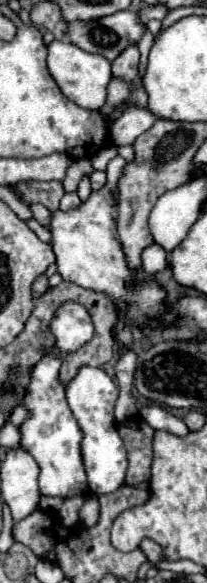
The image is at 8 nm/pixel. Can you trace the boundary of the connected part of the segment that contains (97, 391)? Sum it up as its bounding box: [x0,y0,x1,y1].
[67,367,127,495]

